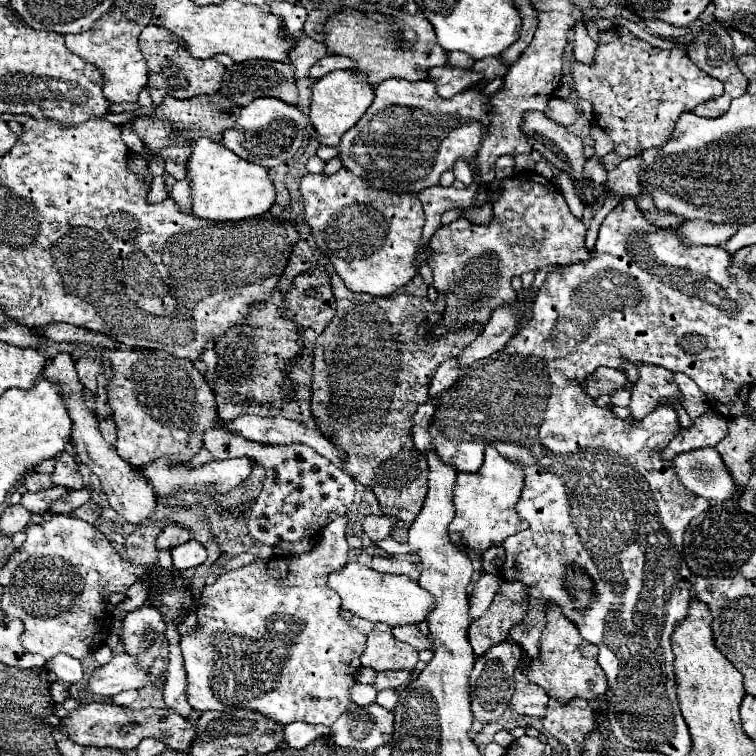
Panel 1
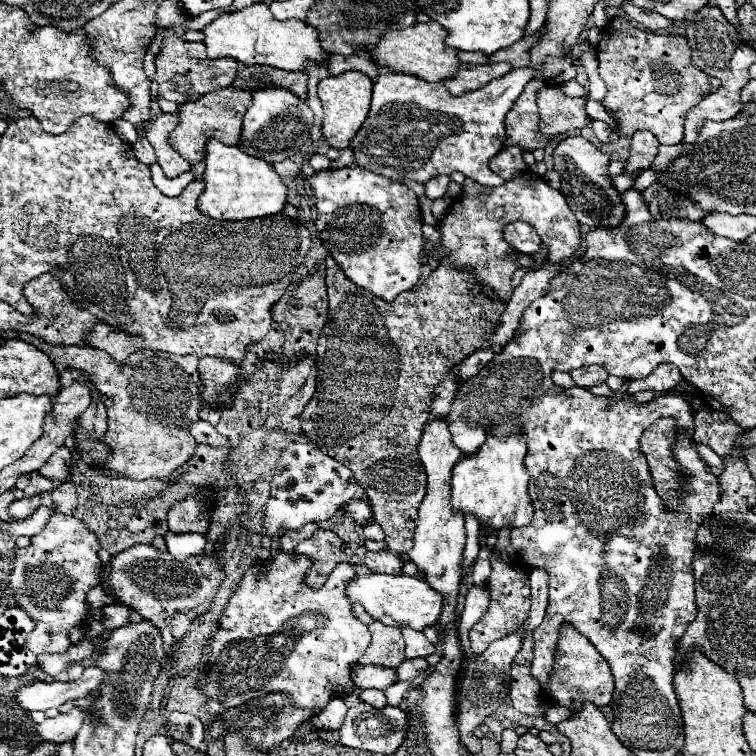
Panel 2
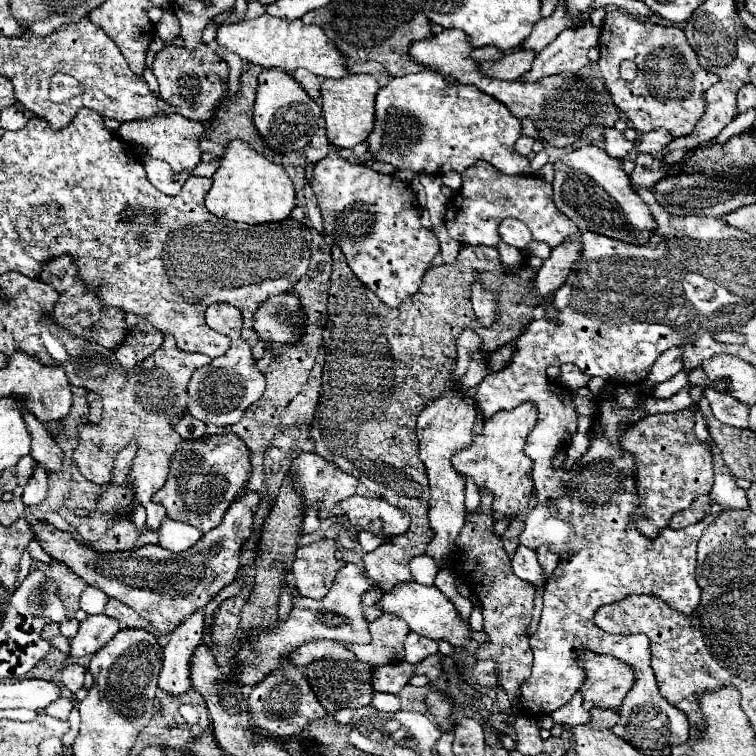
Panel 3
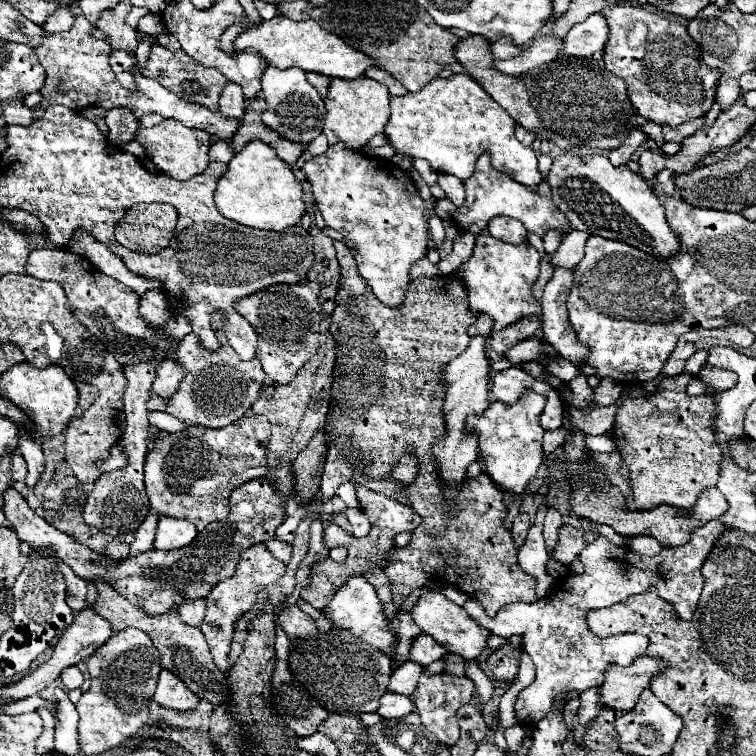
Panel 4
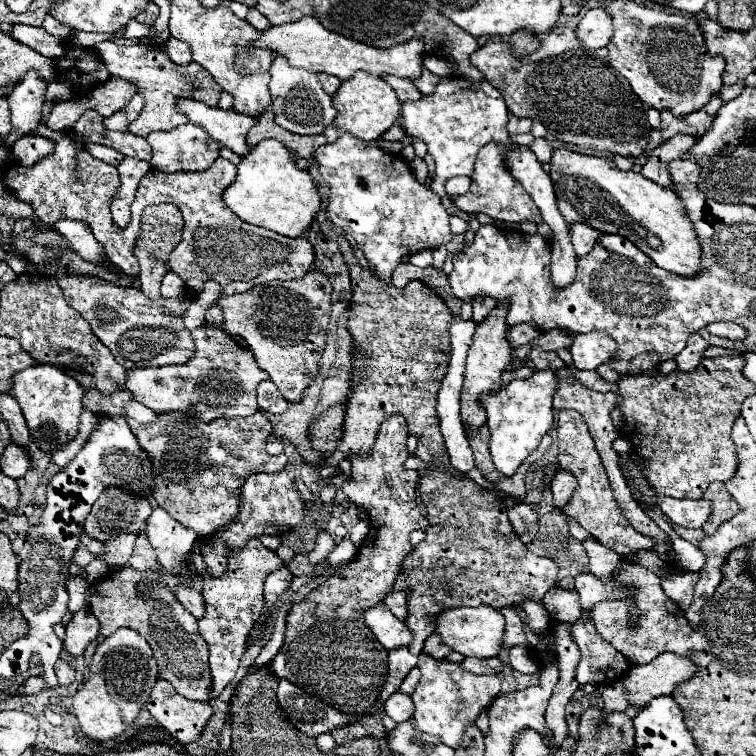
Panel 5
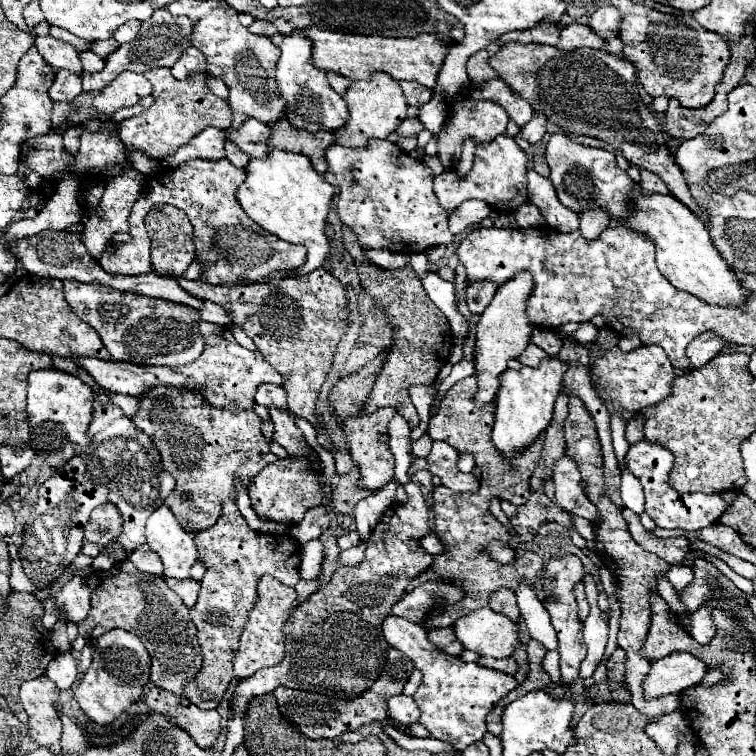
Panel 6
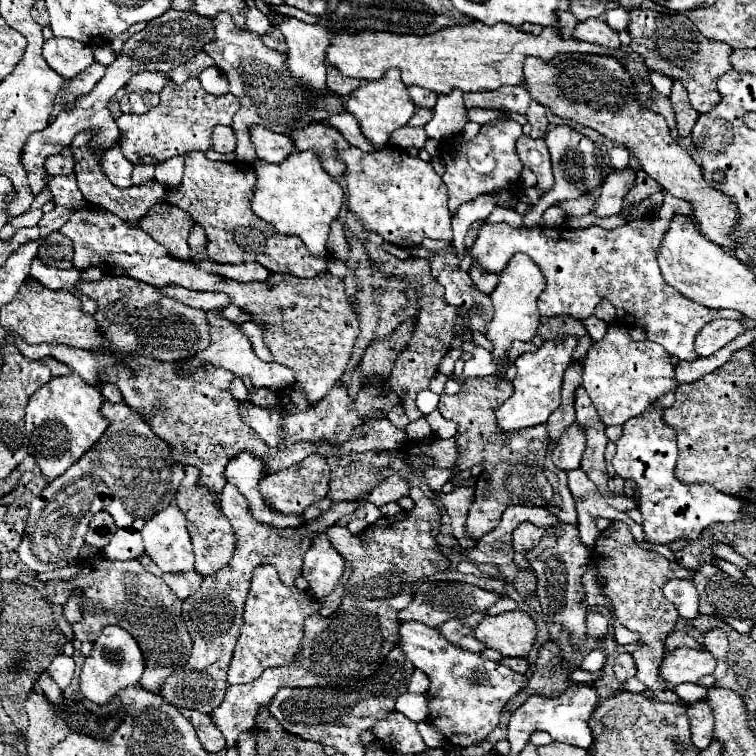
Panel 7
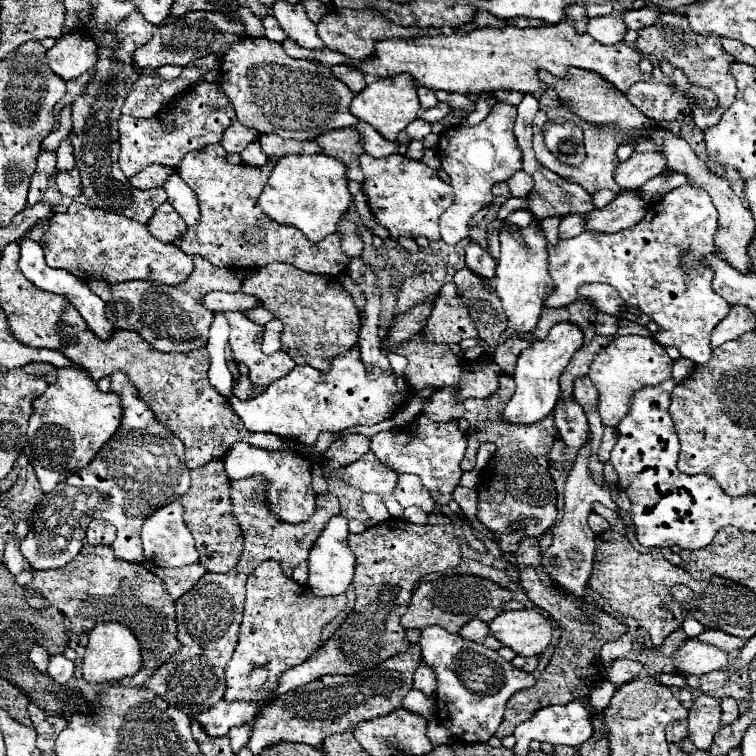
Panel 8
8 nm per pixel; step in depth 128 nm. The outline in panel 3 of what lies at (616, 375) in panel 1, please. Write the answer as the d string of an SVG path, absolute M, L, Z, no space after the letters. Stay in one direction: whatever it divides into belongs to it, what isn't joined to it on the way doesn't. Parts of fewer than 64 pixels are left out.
M564 364L560 366L560 382L570 388L570 390L578 390L582 386L586 386L590 380L588 374L580 372L580 368L576 368L574 364Z

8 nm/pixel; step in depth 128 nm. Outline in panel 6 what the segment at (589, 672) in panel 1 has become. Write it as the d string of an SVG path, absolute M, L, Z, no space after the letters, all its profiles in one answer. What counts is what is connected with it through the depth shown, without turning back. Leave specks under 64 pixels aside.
M672 652L668 658L660 658L652 664L644 682L644 696L650 700L664 694L680 694L696 686L706 672L708 668L700 658L688 652Z

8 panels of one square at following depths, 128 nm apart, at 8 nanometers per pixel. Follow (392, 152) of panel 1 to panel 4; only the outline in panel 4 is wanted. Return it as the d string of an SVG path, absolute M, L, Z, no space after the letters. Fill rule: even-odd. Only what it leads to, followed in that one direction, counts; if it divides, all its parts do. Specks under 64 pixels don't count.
M592 14L584 22L570 28L564 38L564 48L560 56L590 58L594 52L602 50L608 40L608 24L602 14ZM454 74L452 78L434 78L426 88L416 94L396 96L390 102L392 116L386 126L386 136L396 152L412 158L426 158L436 172L454 174L466 180L474 172L474 164L484 148L492 156L496 170L512 176L512 180L536 190L544 180L538 170L536 152L520 144L514 136L516 122L496 104L486 90L468 74Z

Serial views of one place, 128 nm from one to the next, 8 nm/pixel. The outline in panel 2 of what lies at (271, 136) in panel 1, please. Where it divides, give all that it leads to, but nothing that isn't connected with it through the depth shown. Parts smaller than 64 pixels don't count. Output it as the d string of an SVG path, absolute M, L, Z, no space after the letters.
M262 88L254 92L252 106L244 114L244 130L240 148L248 154L262 158L270 164L294 156L302 144L310 138L310 128L314 122L314 112L304 100L286 88Z

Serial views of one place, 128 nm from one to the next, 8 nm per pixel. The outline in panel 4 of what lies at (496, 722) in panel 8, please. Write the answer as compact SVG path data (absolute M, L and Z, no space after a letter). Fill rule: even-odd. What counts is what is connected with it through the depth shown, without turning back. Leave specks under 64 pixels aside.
M354 576L352 580L348 580L348 584L342 586L334 594L330 608L324 608L322 612L332 622L332 626L336 626L340 630L348 630L362 642L368 642L380 650L386 650L388 646L392 646L396 642L396 636L394 636L392 628L388 626L388 618L384 616L384 606L380 602L380 598L376 596L372 584L364 576ZM422 674L418 688L414 692L414 704L416 704L416 714L420 716L422 724L438 736L440 742L454 746L460 736L460 728L456 722L456 712L460 706L470 704L474 698L476 686L470 678L458 678L458 676L448 676L448 674Z

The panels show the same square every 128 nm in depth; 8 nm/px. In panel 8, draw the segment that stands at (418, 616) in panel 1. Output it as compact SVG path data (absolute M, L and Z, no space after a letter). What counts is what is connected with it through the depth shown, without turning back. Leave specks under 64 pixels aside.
M528 608L502 612L490 622L490 632L520 656L540 656L552 642L552 622Z

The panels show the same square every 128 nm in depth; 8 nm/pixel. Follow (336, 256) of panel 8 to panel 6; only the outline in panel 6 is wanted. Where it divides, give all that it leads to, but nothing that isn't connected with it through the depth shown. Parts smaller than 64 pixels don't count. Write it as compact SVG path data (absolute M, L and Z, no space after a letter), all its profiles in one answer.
M188 160L176 168L166 168L152 174L146 180L144 194L136 200L132 208L129 223L130 243L124 248L116 248L116 252L108 252L108 246L100 258L100 266L116 276L139 275L151 271L151 242L146 232L144 218L154 204L170 204L188 214L194 226L194 244L196 256L204 264L206 274L202 278L212 284L224 282L260 282L268 278L272 272L300 268L306 262L306 248L300 244L290 244L280 240L278 236L260 228L246 212L236 198L236 190L244 184L246 170L230 164L230 160Z

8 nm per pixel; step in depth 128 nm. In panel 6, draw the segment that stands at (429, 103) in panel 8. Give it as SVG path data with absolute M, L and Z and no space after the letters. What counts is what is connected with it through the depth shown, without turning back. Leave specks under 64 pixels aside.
M400 82L400 86L404 90L404 96L406 96L408 104L414 106L414 108L420 108L422 104L430 102L430 98L434 96L432 90L424 88L422 84L416 84L416 82Z

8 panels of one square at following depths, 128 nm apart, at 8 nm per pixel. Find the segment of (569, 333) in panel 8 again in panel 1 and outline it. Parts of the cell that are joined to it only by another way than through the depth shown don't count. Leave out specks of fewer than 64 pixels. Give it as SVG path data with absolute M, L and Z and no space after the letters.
M486 446L484 462L478 472L458 472L454 486L454 520L450 522L452 540L462 542L474 552L484 552L494 544L502 544L510 534L528 528L516 512L524 488L524 470L514 460L504 458L494 446Z

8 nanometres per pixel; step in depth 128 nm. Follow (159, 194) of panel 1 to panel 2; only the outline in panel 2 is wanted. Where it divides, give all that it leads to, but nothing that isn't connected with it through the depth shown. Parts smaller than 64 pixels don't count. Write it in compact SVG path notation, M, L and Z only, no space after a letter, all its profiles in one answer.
M152 164L150 166L150 172L152 172L152 182L154 182L154 186L164 194L164 196L178 196L196 176L188 170L188 172L182 172L182 176L178 174L176 178L168 178L164 172L162 172L162 168L160 168L160 164Z

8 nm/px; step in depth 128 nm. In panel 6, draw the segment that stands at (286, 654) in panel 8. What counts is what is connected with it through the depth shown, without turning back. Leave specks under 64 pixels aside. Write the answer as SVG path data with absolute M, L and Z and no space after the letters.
M262 576L258 580L258 600L254 604L254 608L248 614L248 622L244 626L244 632L240 636L240 646L234 658L234 672L232 676L236 680L244 680L254 676L260 668L268 668L268 666L276 666L282 662L284 658L284 624L290 620L292 612L298 606L298 596L294 588L288 588L284 584L280 584L274 576Z

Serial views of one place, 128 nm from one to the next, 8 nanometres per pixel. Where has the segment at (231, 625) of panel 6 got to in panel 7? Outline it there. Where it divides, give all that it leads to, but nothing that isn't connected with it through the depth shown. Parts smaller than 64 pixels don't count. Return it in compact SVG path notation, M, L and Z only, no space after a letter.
M232 484L224 486L222 512L232 522L232 528L236 532L236 538L238 538L236 552L234 552L232 562L226 568L206 576L200 588L182 602L182 618L192 638L192 654L184 666L180 666L176 672L172 672L164 680L160 688L160 696L164 698L164 702L174 704L176 708L190 708L190 710L198 710L204 714L210 714L216 706L220 706L224 692L228 688L226 672L232 660L234 644L240 634L244 600L248 596L250 576L254 568L260 564L272 564L276 566L282 582L287 586L292 586L296 576L302 572L302 558L306 550L310 548L312 540L320 532L324 532L328 526L334 526L340 518L352 514L356 508L358 508L356 502L338 502L338 504L332 504L328 512L320 514L312 522L302 524L298 528L272 528L272 526L256 522L248 514L248 502L236 486Z

